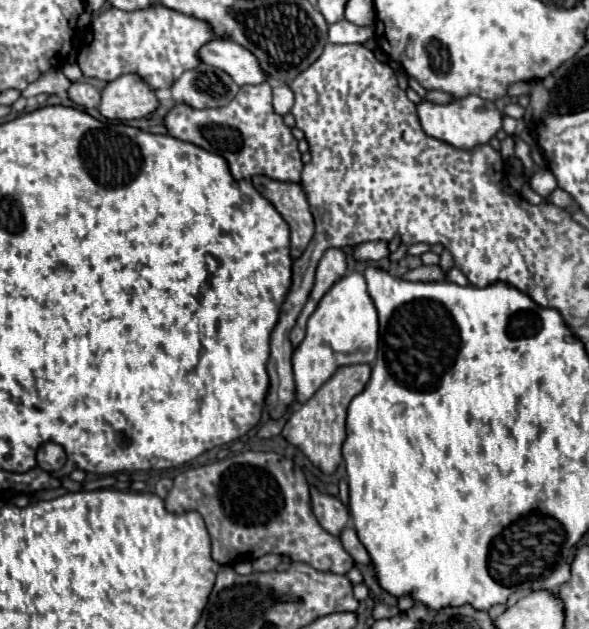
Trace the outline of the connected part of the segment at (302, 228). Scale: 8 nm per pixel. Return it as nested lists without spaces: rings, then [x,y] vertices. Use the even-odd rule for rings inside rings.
[[[264,175],[252,177],[254,187],[276,207],[290,227],[292,257],[298,259],[314,235],[314,219],[300,183],[282,183]]]

